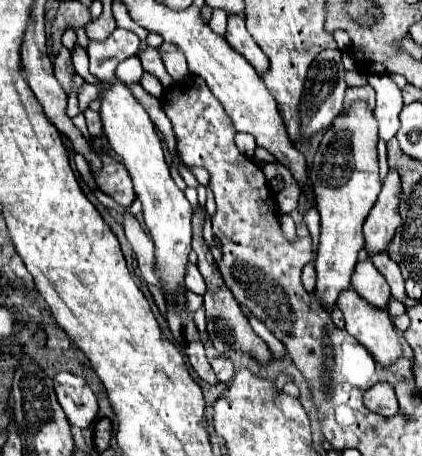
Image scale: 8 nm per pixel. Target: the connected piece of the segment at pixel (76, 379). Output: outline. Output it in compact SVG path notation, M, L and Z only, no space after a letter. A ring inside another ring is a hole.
M58 372L54 376L54 390L72 426L88 428L96 420L98 402L84 378L70 372Z

